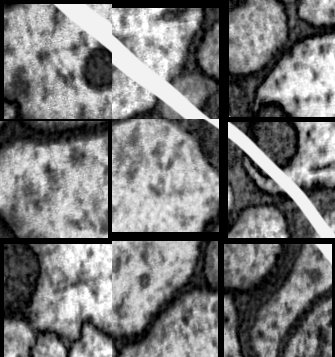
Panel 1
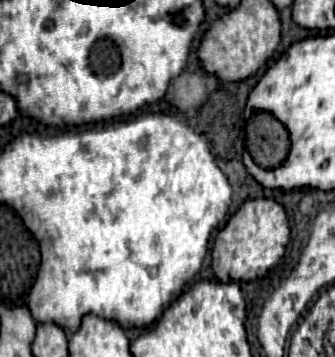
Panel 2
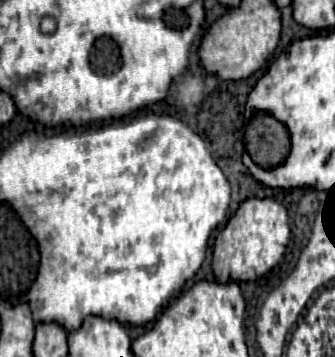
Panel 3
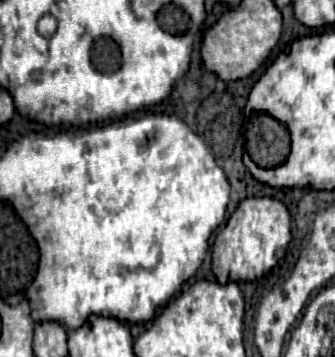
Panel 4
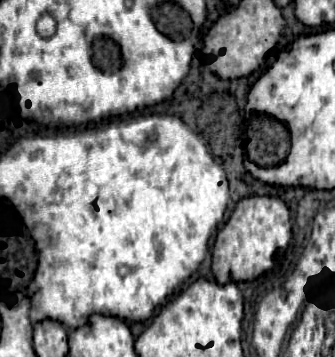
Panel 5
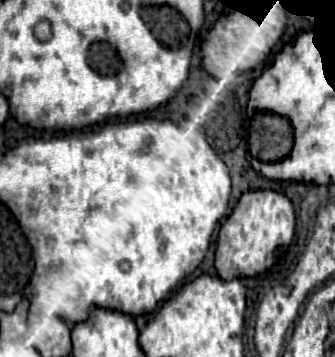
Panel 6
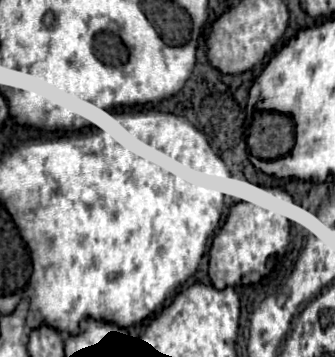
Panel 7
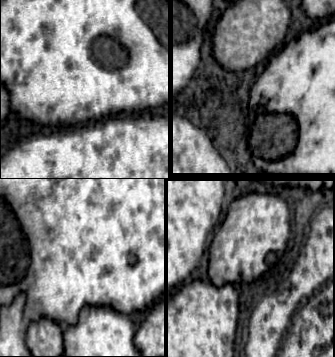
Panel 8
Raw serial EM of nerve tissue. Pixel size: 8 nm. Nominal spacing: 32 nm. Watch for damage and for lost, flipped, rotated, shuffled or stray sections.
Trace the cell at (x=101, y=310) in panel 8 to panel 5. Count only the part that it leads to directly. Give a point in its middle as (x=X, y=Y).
(x=105, y=344)

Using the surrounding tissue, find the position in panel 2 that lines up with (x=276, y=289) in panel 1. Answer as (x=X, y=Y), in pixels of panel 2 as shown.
(x=284, y=279)

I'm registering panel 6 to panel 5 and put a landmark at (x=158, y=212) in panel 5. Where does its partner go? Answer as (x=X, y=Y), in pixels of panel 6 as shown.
(x=161, y=208)

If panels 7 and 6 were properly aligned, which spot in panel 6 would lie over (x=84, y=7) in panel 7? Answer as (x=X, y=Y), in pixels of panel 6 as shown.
(x=78, y=17)

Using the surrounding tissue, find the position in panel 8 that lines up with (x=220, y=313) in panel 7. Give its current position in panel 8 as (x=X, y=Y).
(x=219, y=312)

